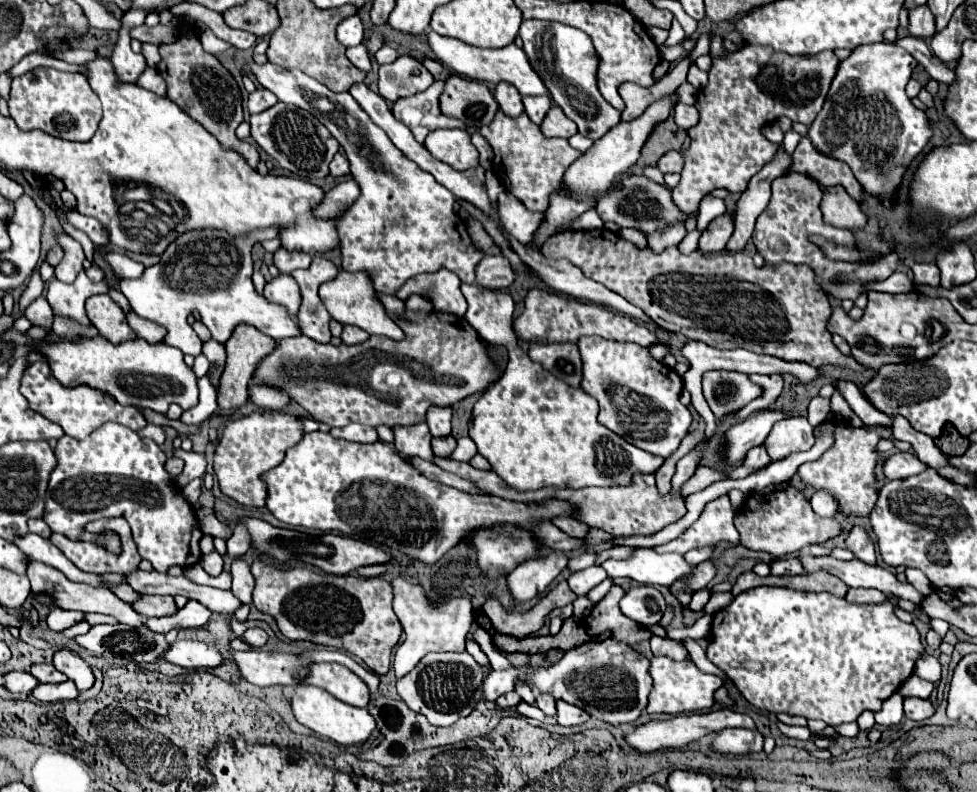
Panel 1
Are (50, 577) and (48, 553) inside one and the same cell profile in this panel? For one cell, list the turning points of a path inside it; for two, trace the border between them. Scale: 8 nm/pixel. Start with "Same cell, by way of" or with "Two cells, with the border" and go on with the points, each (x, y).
Two cells, with the border (28, 560), (40, 561), (45, 565), (55, 567), (55, 569), (59, 569), (71, 581), (96, 586), (101, 585)

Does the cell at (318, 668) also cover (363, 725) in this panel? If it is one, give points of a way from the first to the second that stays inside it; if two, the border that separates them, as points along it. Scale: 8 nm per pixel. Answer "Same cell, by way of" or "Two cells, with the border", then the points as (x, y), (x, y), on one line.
Two cells, with the border (300, 686), (314, 685), (315, 687), (322, 687), (325, 691), (331, 692), (331, 695), (343, 700), (345, 703), (353, 704), (355, 707), (367, 708)

